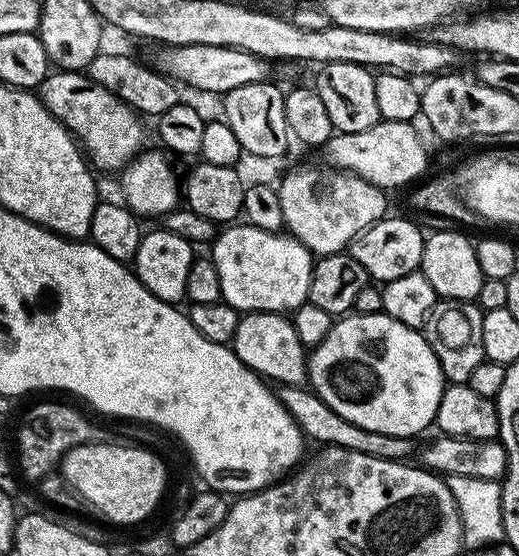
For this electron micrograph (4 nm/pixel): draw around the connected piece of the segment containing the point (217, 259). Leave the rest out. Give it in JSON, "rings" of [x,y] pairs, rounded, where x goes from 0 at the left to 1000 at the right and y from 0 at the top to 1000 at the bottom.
{"rings":[[[439,403],[407,437],[405,462],[428,504],[430,541],[464,561],[566,561],[593,541],[605,459],[553,417],[507,414],[476,403]]]}

